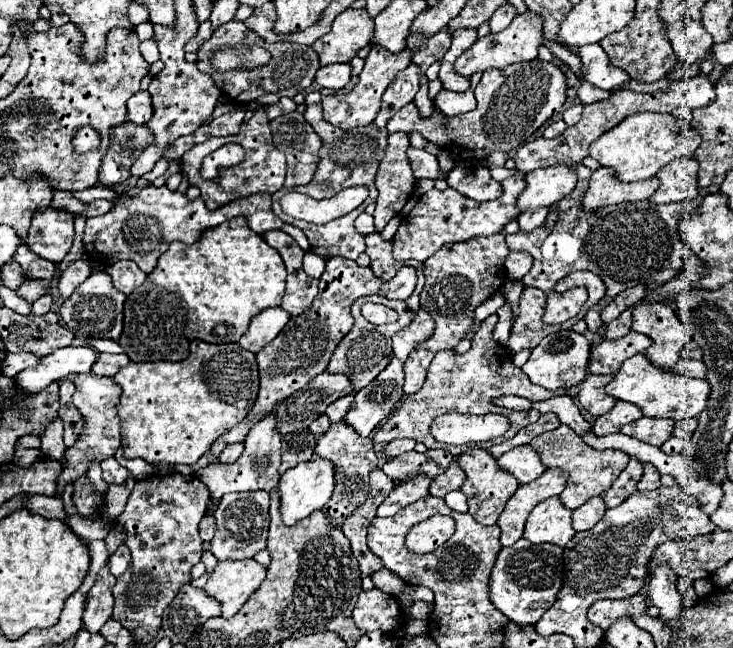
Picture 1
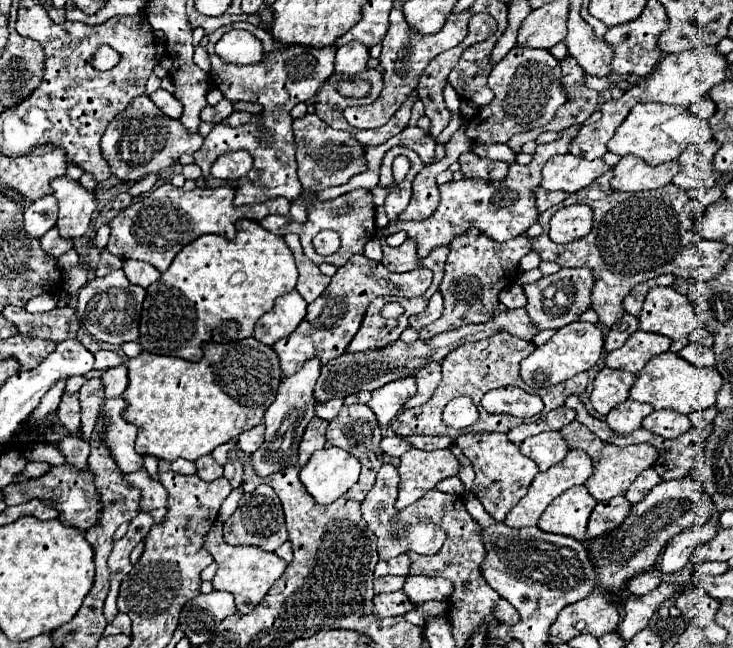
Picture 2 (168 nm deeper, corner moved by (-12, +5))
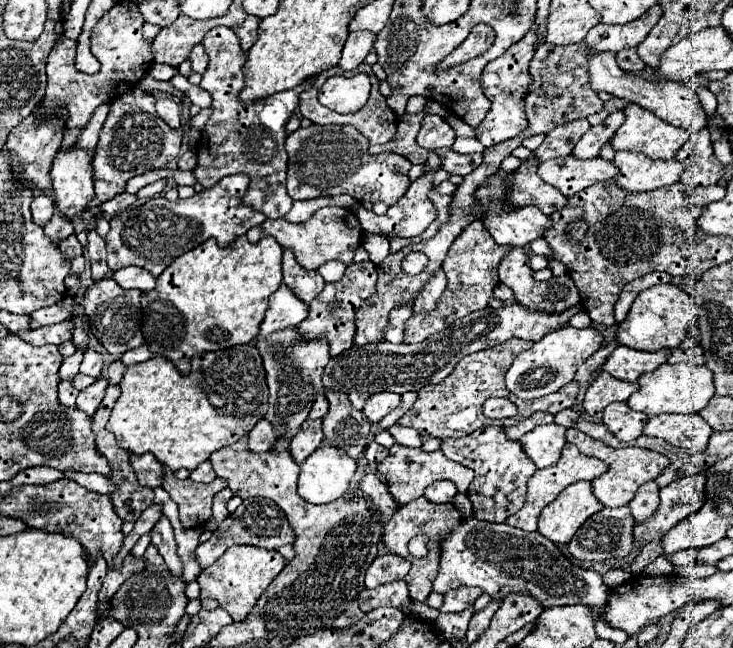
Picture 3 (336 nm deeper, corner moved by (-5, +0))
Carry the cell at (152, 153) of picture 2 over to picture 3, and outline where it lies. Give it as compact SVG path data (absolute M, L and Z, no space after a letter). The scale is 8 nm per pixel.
M133 89L121 99L111 103L111 111L103 123L99 143L93 159L93 183L95 183L95 199L99 205L107 199L119 195L125 183L153 169L165 167L169 161L179 157L181 153L181 129L171 129L165 121L159 119L155 111L155 95L145 93L141 89Z

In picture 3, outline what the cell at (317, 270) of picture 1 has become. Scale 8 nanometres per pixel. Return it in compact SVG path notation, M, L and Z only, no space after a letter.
M327 261L325 265L321 265L319 273L321 273L321 277L323 277L325 281L339 281L341 275L343 275L343 271L345 271L345 267L347 267L347 265L343 265L343 263Z

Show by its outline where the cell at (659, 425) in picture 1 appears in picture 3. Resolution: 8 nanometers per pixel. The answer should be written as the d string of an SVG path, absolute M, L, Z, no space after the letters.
M655 415L643 427L643 435L659 437L673 447L685 447L689 451L703 451L711 431L701 415Z

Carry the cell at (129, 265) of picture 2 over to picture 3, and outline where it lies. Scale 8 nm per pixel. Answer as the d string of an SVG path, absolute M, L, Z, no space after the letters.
M125 267L113 271L113 279L123 287L123 289L139 289L139 291L151 291L155 287L155 277L141 269L141 267Z

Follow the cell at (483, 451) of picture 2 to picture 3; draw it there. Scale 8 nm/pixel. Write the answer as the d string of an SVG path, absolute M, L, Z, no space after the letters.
M481 427L471 435L445 439L441 443L441 451L447 455L447 459L475 471L475 479L467 491L467 497L473 503L473 517L489 523L503 523L509 515L517 513L523 507L527 493L525 483L535 475L537 467L523 453L519 441L507 439L503 427Z

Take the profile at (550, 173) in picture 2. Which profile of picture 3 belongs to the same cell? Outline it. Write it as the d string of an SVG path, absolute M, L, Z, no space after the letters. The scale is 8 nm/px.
M569 155L563 159L549 159L541 163L537 173L545 183L559 189L565 197L571 197L597 181L613 179L617 175L617 167L601 157L579 161Z

